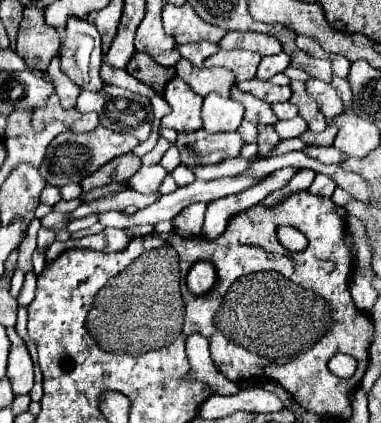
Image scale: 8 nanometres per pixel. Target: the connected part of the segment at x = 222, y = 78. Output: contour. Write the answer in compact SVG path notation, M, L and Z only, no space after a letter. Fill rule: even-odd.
M179 60L175 70L177 70L177 76L185 80L191 86L191 90L199 96L207 96L211 92L229 96L229 90L235 84L233 72L225 68L197 68L187 60Z

